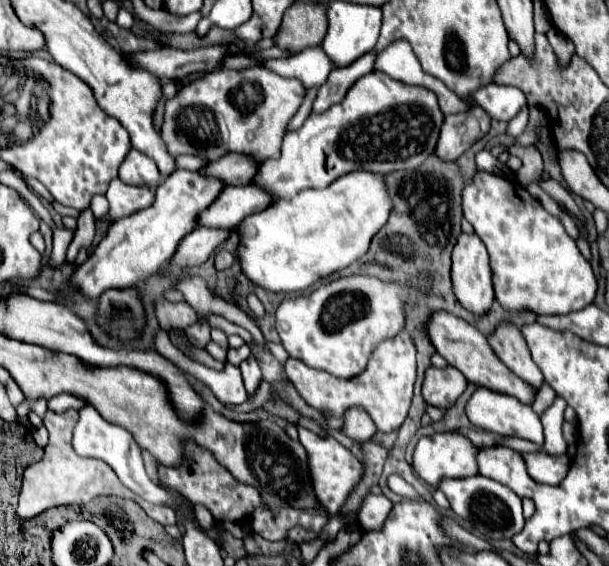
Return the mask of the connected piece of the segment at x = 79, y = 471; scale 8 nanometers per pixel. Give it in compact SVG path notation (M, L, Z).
M68 409L64 415L46 411L44 415L44 427L50 431L50 443L44 447L44 457L30 465L24 471L24 481L22 481L22 491L20 491L20 505L18 505L18 517L20 519L30 519L36 517L38 513L50 509L50 507L60 507L60 505L86 505L98 495L116 495L116 497L126 497L136 501L150 519L162 523L162 525L176 525L176 515L172 509L162 507L162 505L152 505L146 503L144 499L138 499L130 489L126 489L116 473L98 459L86 459L76 455L72 449L72 431L78 423L78 411Z

